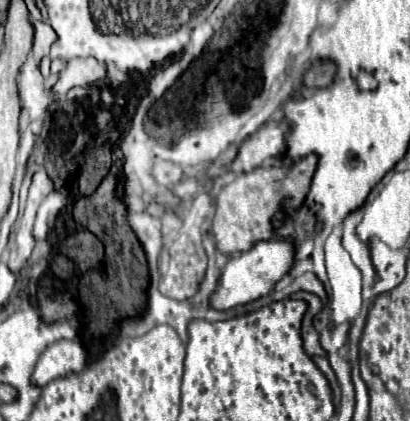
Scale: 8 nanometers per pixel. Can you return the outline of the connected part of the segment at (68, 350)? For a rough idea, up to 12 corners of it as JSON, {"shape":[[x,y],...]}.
{"shape":[[59,340],[41,354],[31,382],[81,372],[87,354],[79,342]]}

